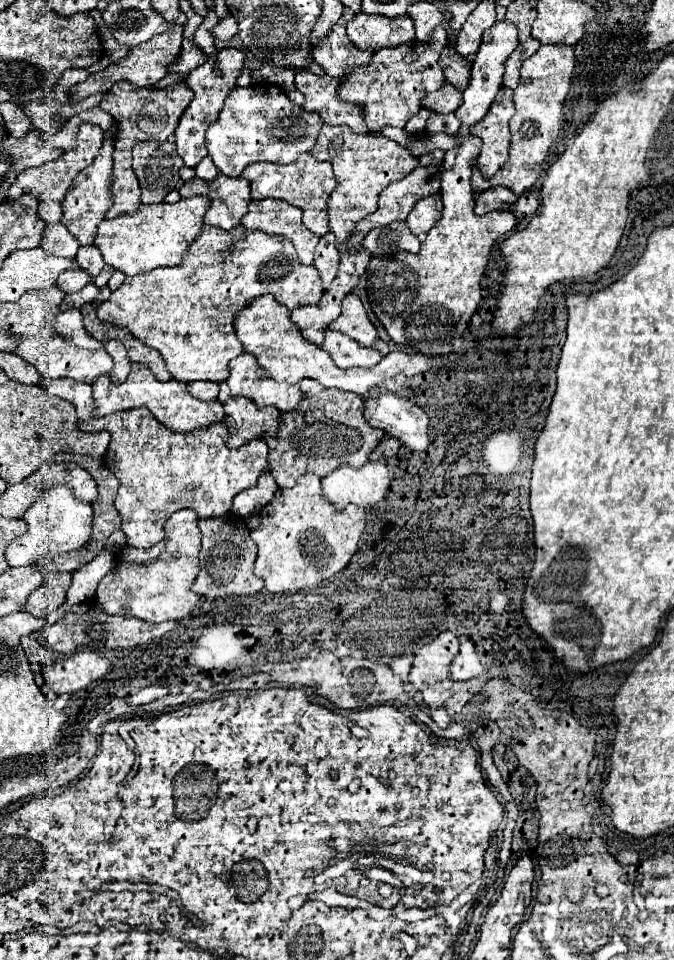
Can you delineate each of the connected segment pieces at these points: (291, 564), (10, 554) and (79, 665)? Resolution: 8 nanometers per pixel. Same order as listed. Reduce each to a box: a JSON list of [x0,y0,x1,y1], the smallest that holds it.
[[251,474,367,592],[5,488,93,566],[43,648,109,694]]

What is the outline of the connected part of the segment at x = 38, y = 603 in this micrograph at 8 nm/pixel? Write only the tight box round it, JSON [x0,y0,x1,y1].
[25,572,69,618]

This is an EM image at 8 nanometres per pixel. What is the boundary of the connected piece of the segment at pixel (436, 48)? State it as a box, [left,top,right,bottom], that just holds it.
[339,26,447,132]

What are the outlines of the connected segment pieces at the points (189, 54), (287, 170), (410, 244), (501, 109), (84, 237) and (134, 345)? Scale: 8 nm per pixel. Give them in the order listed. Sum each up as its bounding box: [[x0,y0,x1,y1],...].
[[167,39,207,78],[239,154,337,236],[365,222,419,256],[469,88,513,176],[61,138,113,246],[121,336,173,382]]

